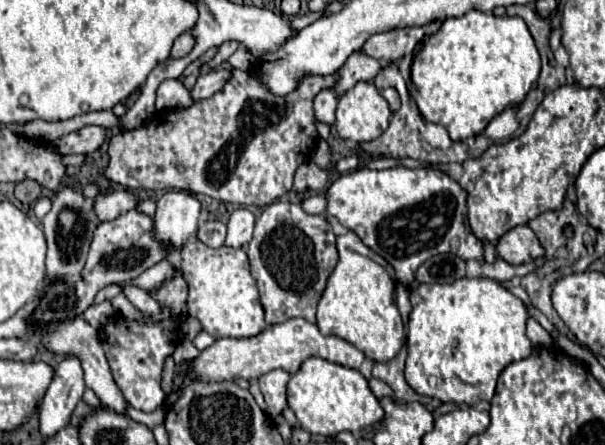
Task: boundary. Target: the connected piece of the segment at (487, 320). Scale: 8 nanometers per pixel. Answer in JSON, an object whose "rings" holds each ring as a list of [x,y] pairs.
{"rings":[[[461,278],[453,284],[419,284],[411,290],[411,314],[407,324],[407,354],[405,378],[417,394],[439,398],[441,402],[475,406],[483,400],[491,400],[497,378],[505,366],[515,360],[523,360],[531,354],[531,342],[525,334],[525,322],[529,318],[525,304],[491,278]]]}

